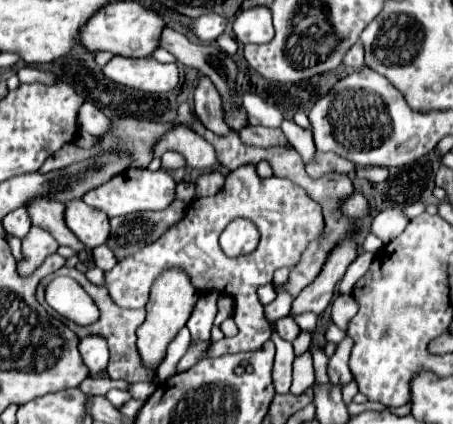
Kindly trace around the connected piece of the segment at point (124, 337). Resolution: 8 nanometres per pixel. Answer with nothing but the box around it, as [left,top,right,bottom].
[55,267,159,383]

